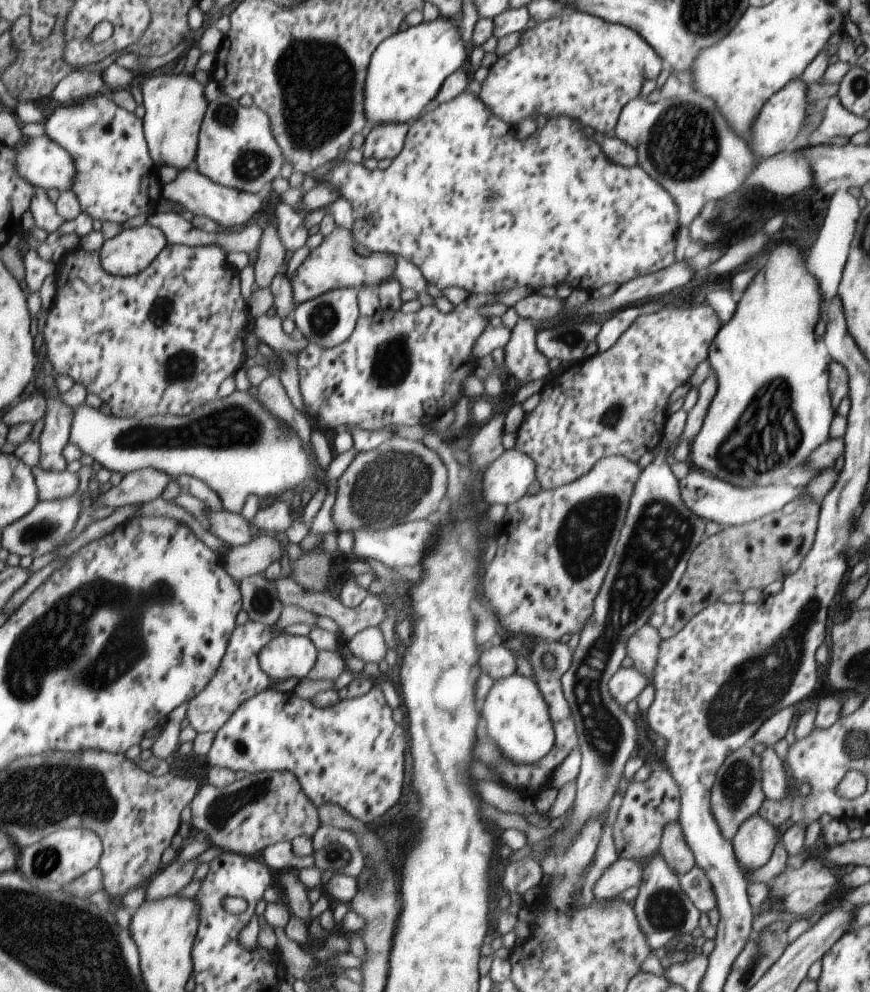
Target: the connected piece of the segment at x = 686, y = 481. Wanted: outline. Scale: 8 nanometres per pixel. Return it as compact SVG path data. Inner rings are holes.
M824 469L819 476L814 478L808 486L793 487L786 484L772 484L766 487L752 486L752 488L744 488L733 486L718 479L717 477L708 478L703 476L699 470L689 472L684 479L679 481L680 494L682 494L683 504L691 510L695 516L702 517L708 521L714 521L722 526L732 527L733 525L744 525L751 521L756 521L764 516L778 512L783 507L796 497L809 494L814 498L826 497L835 486L839 472L834 472L832 469Z

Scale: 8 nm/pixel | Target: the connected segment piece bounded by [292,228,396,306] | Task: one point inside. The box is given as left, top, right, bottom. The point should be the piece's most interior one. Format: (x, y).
(335, 265)

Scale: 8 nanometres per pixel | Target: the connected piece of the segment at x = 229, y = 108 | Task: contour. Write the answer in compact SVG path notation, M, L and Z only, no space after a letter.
M223 93L210 104L203 125L196 167L217 184L238 190L265 195L274 180L282 174L287 162L279 144L272 118L260 106L242 106L238 99Z

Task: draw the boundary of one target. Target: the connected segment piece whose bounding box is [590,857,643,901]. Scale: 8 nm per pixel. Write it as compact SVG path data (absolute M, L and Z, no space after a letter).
M618 858L614 864L608 866L606 871L592 888L596 901L613 899L626 889L638 887L641 882L641 860Z

